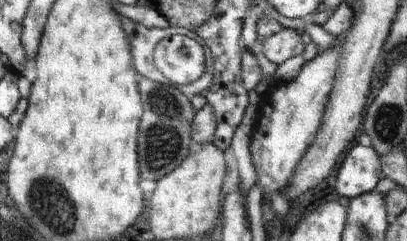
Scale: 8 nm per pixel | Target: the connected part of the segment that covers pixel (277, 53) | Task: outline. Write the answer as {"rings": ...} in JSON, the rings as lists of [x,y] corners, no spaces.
{"rings":[[[282,28],[272,37],[260,40],[265,58],[277,66],[295,55],[304,53],[306,47],[304,35],[293,28]]]}

